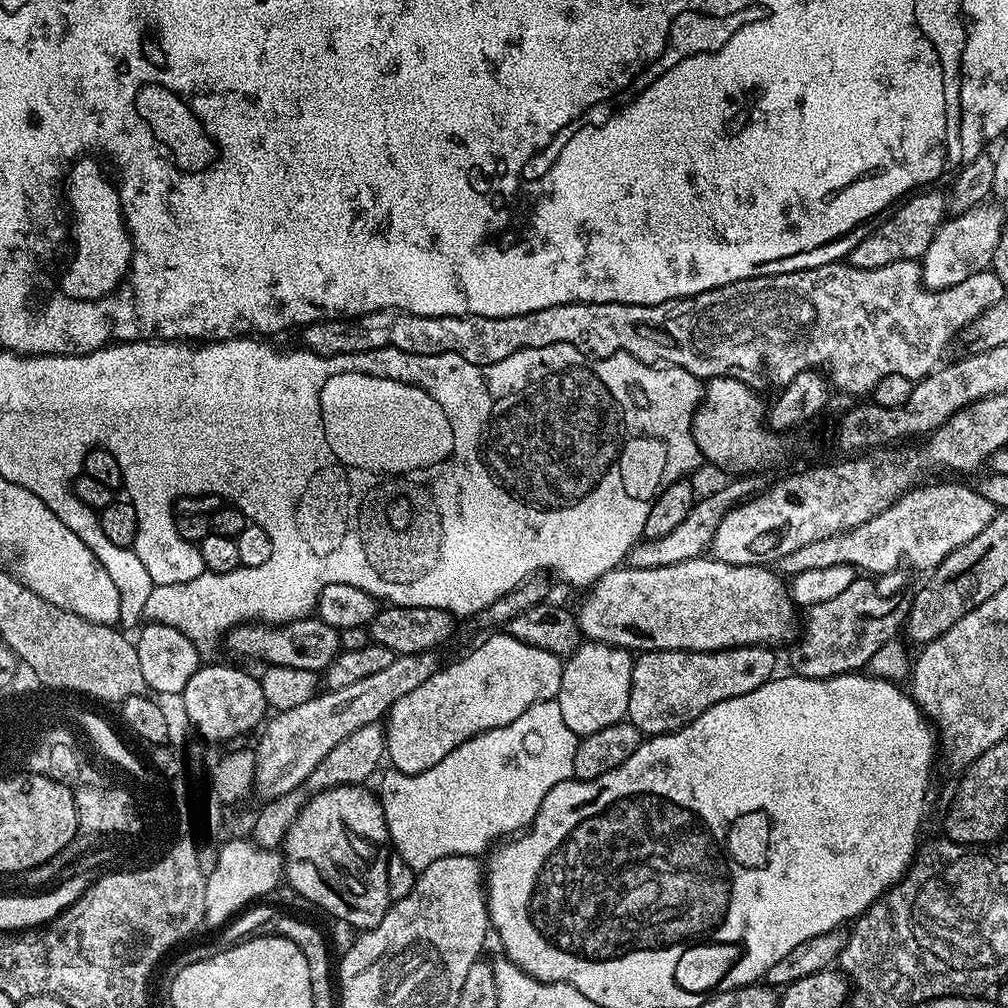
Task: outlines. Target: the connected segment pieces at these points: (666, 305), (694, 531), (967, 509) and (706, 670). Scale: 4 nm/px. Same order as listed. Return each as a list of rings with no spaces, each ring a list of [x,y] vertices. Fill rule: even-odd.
[[[903,260],[902,262],[890,262],[890,266],[878,266],[874,270],[862,270],[847,262],[837,262],[818,266],[817,268],[807,268],[801,272],[791,272],[790,274],[778,274],[777,276],[763,276],[762,278],[746,278],[742,282],[730,282],[721,288],[706,290],[697,296],[681,296],[671,298],[661,304],[563,304],[562,306],[550,306],[546,310],[534,310],[530,314],[521,316],[507,316],[506,318],[486,318],[485,316],[419,316],[409,312],[397,312],[389,310],[387,312],[371,312],[361,316],[345,316],[339,320],[320,320],[317,324],[309,324],[303,329],[303,347],[309,352],[316,352],[319,356],[337,356],[338,354],[362,354],[370,350],[379,348],[397,348],[403,352],[414,354],[415,356],[433,356],[434,354],[446,354],[453,352],[466,362],[471,364],[493,364],[502,362],[502,358],[510,358],[523,348],[541,348],[542,346],[554,346],[555,344],[569,344],[578,351],[583,352],[589,358],[599,358],[602,356],[612,356],[616,352],[626,352],[636,360],[641,360],[644,364],[653,366],[671,366],[681,368],[690,374],[694,374],[702,382],[729,376],[730,378],[742,382],[746,386],[757,390],[764,388],[784,389],[787,384],[803,371],[812,369],[820,370],[823,364],[832,367],[830,373],[830,384],[837,392],[849,392],[856,398],[864,398],[872,393],[874,386],[886,378],[886,374],[902,374],[902,378],[910,378],[918,381],[936,371],[938,365],[945,359],[944,351],[948,348],[948,343],[952,339],[959,337],[968,325],[972,324],[990,306],[994,306],[999,300],[1005,299],[1006,289],[997,278],[996,273],[985,270],[966,278],[966,282],[958,282],[958,286],[950,286],[942,290],[934,291],[924,285],[924,279],[920,277],[920,264],[915,260]]]
[[[744,474],[739,478],[732,478],[729,484],[721,486],[717,492],[712,492],[709,496],[701,495],[697,499],[696,505],[690,510],[690,514],[670,534],[665,534],[663,538],[653,540],[639,539],[634,547],[628,551],[626,561],[629,568],[657,568],[658,566],[674,566],[674,562],[686,562],[693,560],[696,556],[705,555],[711,549],[714,530],[718,530],[718,522],[737,504],[742,504],[746,500],[751,500],[758,491],[756,485],[757,477],[752,474]]]
[[[932,483],[911,488],[889,508],[882,510],[882,514],[874,514],[870,522],[862,522],[862,526],[821,538],[819,542],[809,542],[791,554],[782,554],[774,565],[776,575],[791,578],[806,570],[851,564],[861,573],[873,572],[873,577],[879,578],[887,572],[897,571],[904,556],[912,568],[937,568],[951,552],[958,550],[958,546],[966,546],[970,538],[982,534],[996,517],[998,509],[975,487]]]
[[[752,644],[749,648],[727,648],[721,652],[641,652],[635,657],[632,666],[627,723],[633,724],[645,737],[664,736],[685,728],[694,722],[694,718],[706,714],[710,706],[750,694],[750,690],[758,690],[758,686],[773,679],[774,673],[768,669],[771,652],[773,649],[763,644]]]

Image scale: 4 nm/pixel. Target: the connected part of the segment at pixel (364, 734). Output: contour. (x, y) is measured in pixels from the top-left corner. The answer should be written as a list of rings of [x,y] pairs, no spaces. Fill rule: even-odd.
[[[378,722],[364,726],[356,730],[350,737],[343,739],[338,746],[326,754],[322,762],[314,768],[305,783],[290,790],[287,794],[280,795],[277,799],[267,801],[259,812],[251,837],[253,843],[260,848],[279,849],[283,845],[283,839],[289,832],[290,826],[297,820],[298,814],[303,810],[310,797],[324,792],[326,789],[337,788],[339,785],[352,785],[365,783],[378,768],[381,760],[385,759],[387,751],[387,733],[385,727]]]

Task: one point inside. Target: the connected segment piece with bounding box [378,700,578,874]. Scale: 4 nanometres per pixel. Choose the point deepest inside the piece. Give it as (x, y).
(430, 815)

